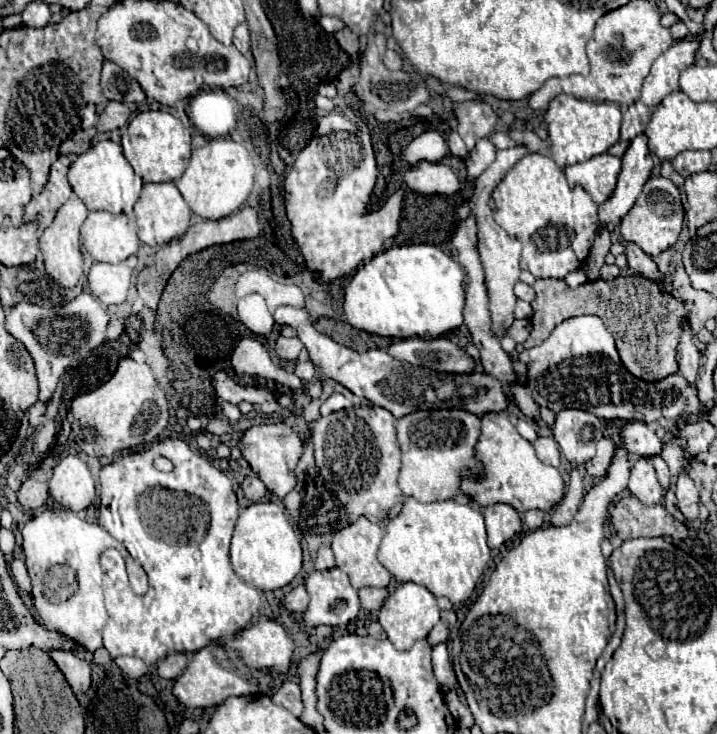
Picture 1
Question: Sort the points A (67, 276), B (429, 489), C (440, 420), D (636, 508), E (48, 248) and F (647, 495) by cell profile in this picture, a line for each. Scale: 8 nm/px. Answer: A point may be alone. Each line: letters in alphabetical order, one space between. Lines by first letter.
A E
B C
D
F

